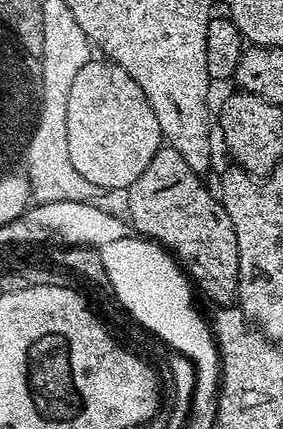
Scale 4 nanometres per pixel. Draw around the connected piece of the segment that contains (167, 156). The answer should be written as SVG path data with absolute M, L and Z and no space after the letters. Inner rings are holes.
M169 146L159 148L158 153L148 162L144 174L128 189L130 196L129 223L139 237L155 241L176 257L186 276L197 287L202 287L206 296L215 300L215 305L230 306L238 295L238 251L236 250L236 230L232 230L232 218L224 210L221 199L214 196L202 185L203 177L180 158L180 150Z

